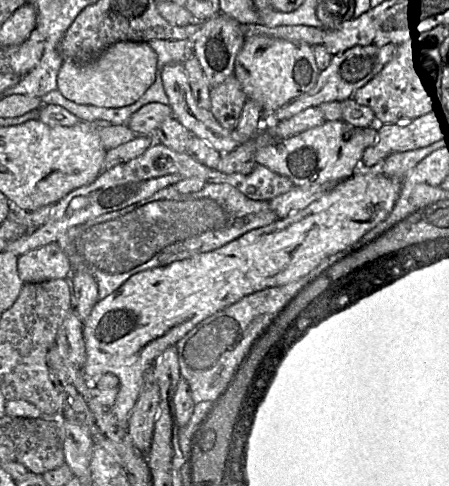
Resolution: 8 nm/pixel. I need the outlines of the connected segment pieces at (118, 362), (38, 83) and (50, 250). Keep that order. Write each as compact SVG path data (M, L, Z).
M361 169L356 171L351 177L339 181L330 192L323 195L321 198L313 201L307 207L292 213L284 219L278 219L266 226L248 231L240 237L215 250L199 253L189 258L174 261L165 266L149 268L133 274L117 290L106 296L104 299L98 300L89 317L86 319L86 321L84 321L83 338L86 349L86 362L82 370L85 379L87 381L97 380L100 375L105 373L112 373L118 377L119 391L115 402L112 405L112 410L120 425L126 426L128 430L128 419L143 385L144 373L147 369L153 367L153 362L155 361L156 357L160 355L168 346L175 345L178 340L180 340L187 332L193 329L205 318L239 301L244 296L263 290L265 288L280 286L295 281L308 274L324 258L349 247L388 216L395 205L399 193L400 183L397 180L392 180L391 178L376 170Z
M45 42L44 53L34 69L23 75L19 82L6 89L3 96L21 94L42 97L46 93L57 90L57 76L64 62L56 48L49 48Z
M57 243L30 250L18 257L18 274L24 283L38 283L71 276L72 265Z

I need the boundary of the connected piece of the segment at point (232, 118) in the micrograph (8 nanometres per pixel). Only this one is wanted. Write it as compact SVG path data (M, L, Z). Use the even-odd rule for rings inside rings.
M233 75L210 91L210 111L220 125L228 130L235 129L246 101L247 96Z

